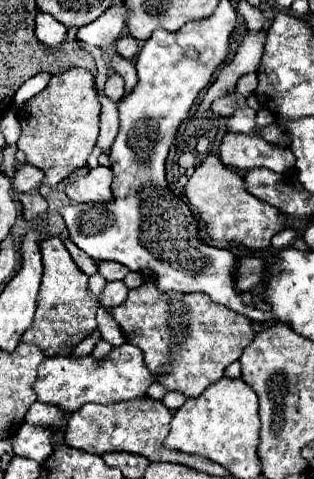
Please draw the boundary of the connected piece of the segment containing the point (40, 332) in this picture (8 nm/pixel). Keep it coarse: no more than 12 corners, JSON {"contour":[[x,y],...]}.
{"contour":[[59,236],[23,342],[65,356],[97,330],[97,300]]}

